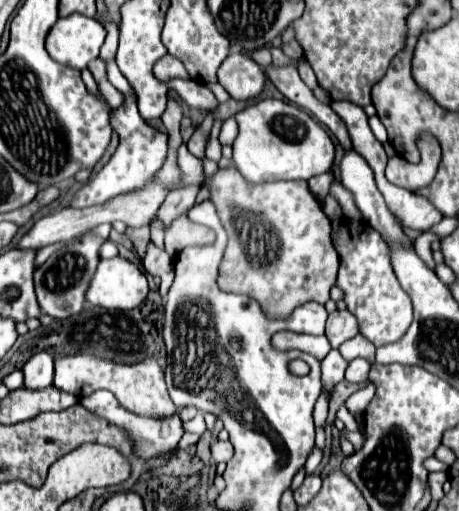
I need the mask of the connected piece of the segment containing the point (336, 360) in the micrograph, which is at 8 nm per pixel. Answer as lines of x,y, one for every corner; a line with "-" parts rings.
332,349
326,359
322,361
322,389
324,391
332,391
338,381
344,379
344,371
346,371
348,361
340,355
337,349

